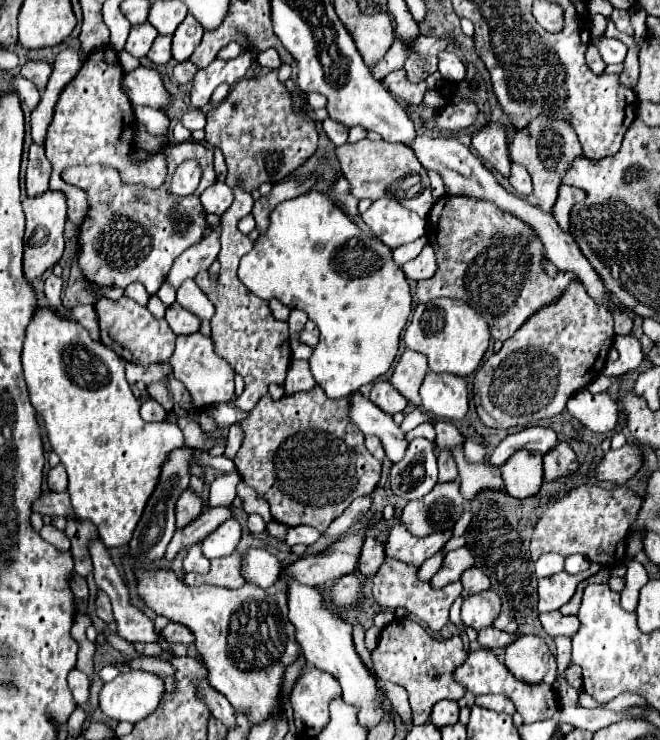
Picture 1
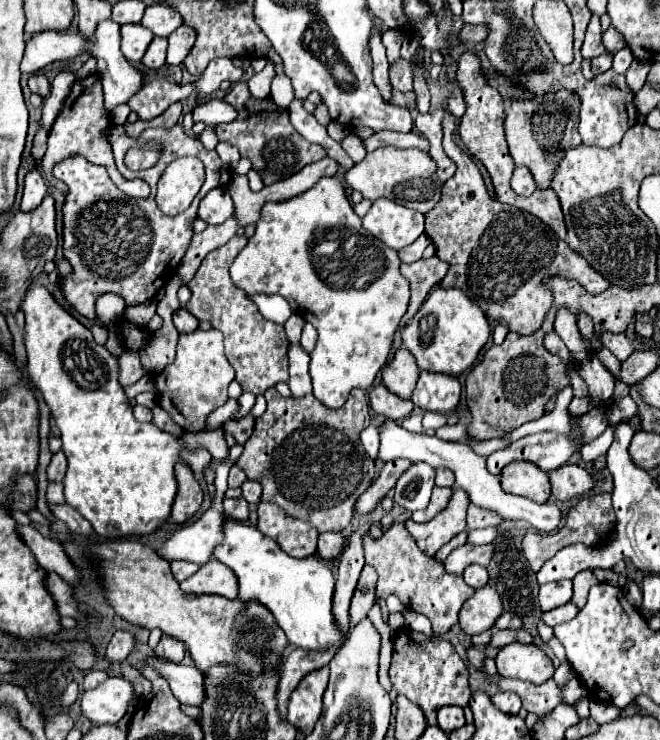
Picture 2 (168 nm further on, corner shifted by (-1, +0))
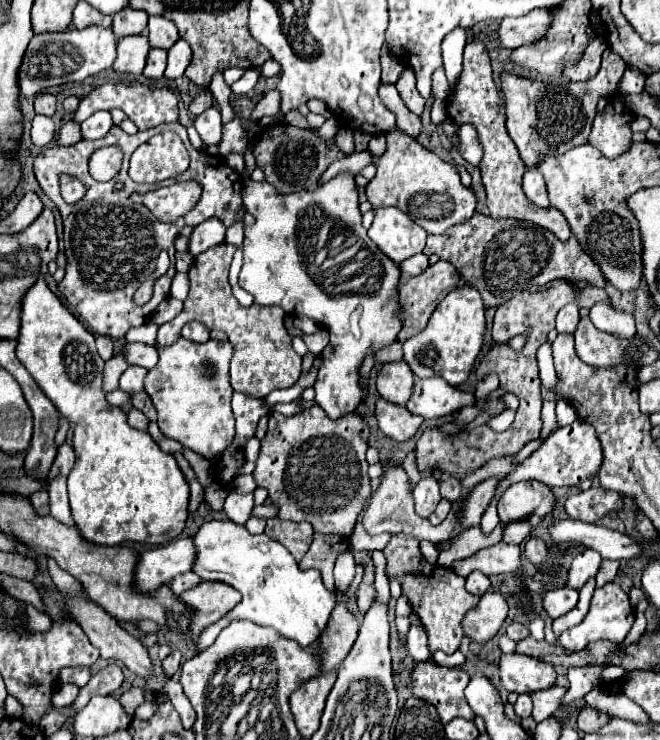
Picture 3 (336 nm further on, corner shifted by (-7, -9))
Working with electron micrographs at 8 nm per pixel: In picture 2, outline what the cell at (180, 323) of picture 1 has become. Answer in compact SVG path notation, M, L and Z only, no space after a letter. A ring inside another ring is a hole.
M188 310L174 312L174 326L178 332L194 332L198 328L198 320Z

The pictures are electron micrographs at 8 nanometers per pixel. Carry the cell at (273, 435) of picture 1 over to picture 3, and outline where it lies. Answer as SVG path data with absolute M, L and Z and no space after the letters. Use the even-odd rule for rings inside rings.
M312 405L292 417L282 413L270 413L266 437L260 441L260 455L254 469L254 479L258 487L268 489L268 499L278 505L278 517L288 521L308 521L314 525L316 533L324 535L342 535L348 537L356 525L360 511L366 507L370 499L370 477L368 477L368 449L370 427L360 413L348 413L336 421L328 419L328 415Z

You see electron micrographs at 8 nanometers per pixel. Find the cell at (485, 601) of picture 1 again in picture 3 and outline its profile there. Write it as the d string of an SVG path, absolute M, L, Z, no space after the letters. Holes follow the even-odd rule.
M488 591L480 597L480 603L464 615L464 635L476 643L486 643L500 631L506 615L508 605L504 597L500 593Z

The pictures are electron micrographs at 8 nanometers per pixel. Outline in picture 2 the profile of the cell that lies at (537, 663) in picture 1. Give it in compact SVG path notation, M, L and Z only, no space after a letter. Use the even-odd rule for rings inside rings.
M508 644L496 656L500 676L542 684L554 674L552 660L536 644Z

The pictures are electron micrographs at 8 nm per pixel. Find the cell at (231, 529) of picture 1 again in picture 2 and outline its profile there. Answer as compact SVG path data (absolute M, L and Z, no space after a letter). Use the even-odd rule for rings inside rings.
M224 460L216 468L216 494L212 508L208 512L204 512L196 522L178 528L160 548L156 548L158 556L162 556L166 560L188 560L188 562L194 562L194 564L200 564L200 566L210 560L214 546L224 538L224 534L222 534L222 524L224 524L223 499L226 488L228 488L226 478L228 478L228 472L230 472L232 464L234 464L234 460Z

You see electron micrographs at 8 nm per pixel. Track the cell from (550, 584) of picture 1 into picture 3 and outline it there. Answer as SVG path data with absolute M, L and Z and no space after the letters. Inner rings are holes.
M560 587L544 593L544 609L552 619L562 617L570 609L574 609L576 603L578 603L578 591L568 587Z

